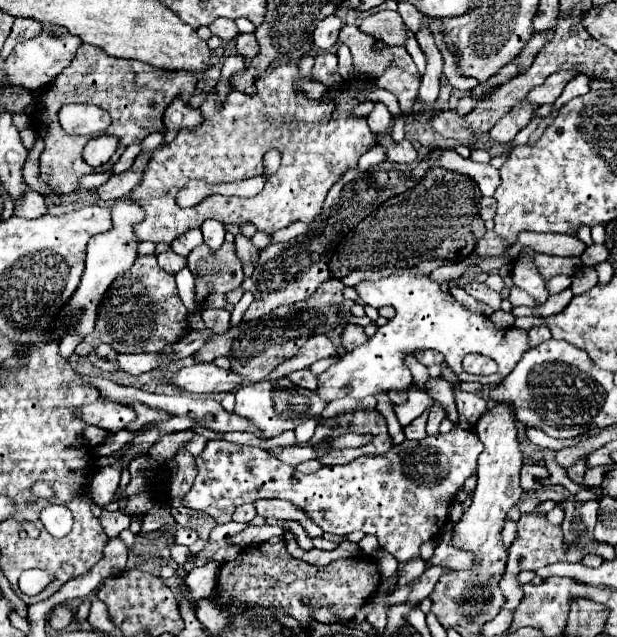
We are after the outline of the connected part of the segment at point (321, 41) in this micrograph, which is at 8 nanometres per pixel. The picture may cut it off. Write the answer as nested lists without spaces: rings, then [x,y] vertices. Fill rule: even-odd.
[[[327,16],[325,20],[321,20],[315,26],[315,32],[313,32],[313,44],[315,44],[315,48],[323,48],[323,50],[333,48],[335,42],[337,42],[341,26],[343,26],[343,22],[337,16]]]

